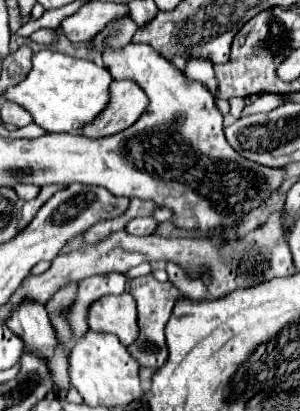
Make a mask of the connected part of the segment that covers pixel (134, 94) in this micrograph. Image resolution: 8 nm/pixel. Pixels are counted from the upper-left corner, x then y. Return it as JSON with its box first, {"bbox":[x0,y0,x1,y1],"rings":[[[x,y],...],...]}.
{"bbox":[80,81,148,139],"rings":[[[114,81],[108,109],[104,109],[104,113],[100,113],[92,125],[84,125],[84,129],[80,129],[80,135],[92,139],[116,135],[134,125],[146,105],[148,97],[134,81]]]}

